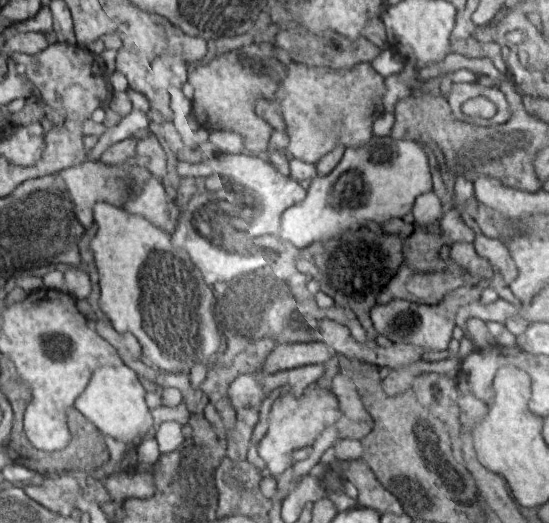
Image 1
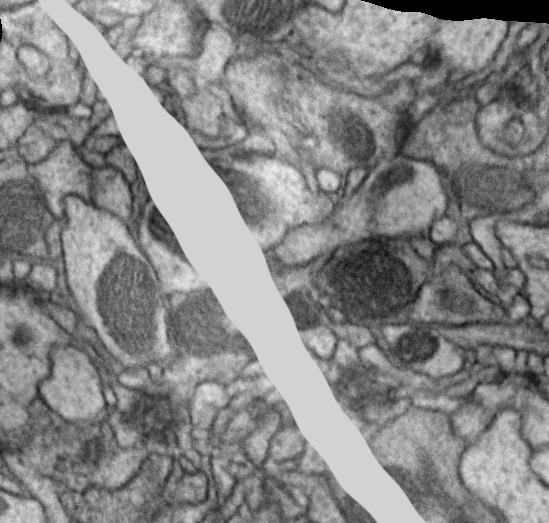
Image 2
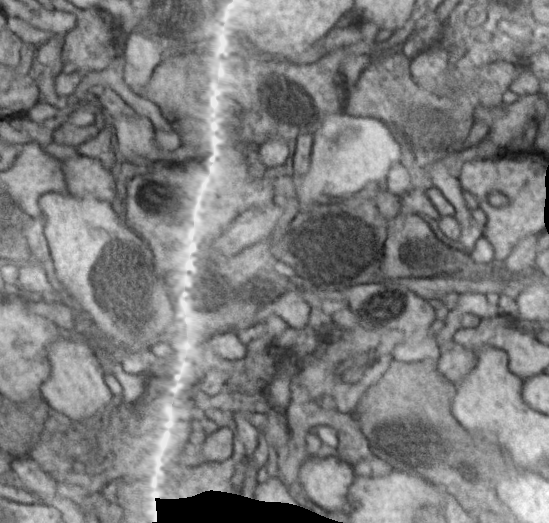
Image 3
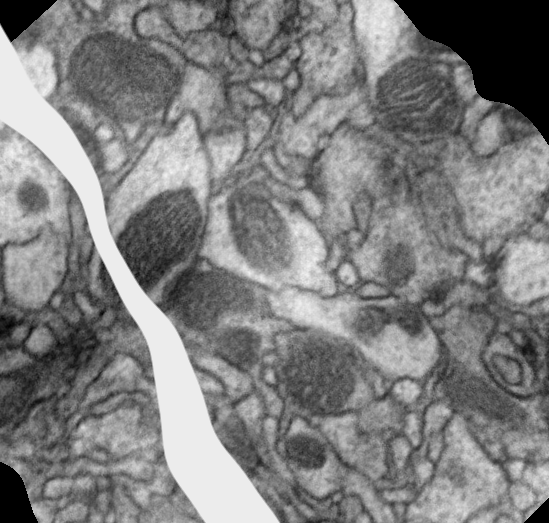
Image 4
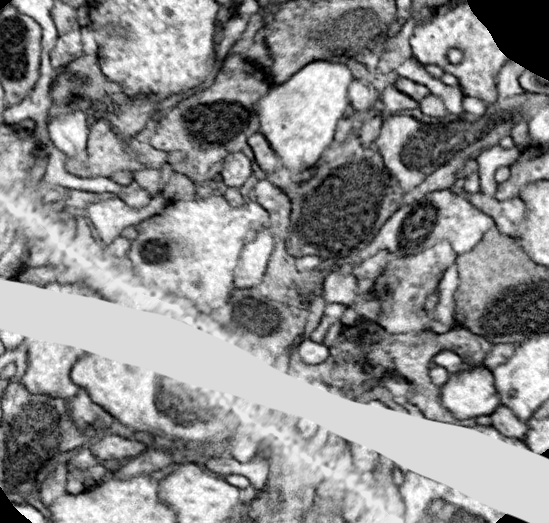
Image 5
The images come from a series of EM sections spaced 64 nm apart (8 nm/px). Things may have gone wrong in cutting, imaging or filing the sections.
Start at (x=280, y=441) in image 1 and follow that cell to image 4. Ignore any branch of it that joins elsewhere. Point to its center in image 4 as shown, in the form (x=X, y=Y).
(x=123, y=432)

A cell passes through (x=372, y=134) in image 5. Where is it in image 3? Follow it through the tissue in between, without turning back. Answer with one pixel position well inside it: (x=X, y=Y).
(x=389, y=205)

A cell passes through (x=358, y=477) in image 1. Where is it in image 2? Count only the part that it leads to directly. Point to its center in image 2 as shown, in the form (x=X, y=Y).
(x=324, y=512)

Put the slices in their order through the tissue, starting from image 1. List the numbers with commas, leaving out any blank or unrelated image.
1, 4, 2, 3, 5

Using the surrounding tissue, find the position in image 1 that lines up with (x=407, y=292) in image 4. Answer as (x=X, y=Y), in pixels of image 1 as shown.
(x=354, y=135)

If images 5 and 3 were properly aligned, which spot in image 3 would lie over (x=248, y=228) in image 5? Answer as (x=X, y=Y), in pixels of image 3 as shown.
(x=248, y=208)

